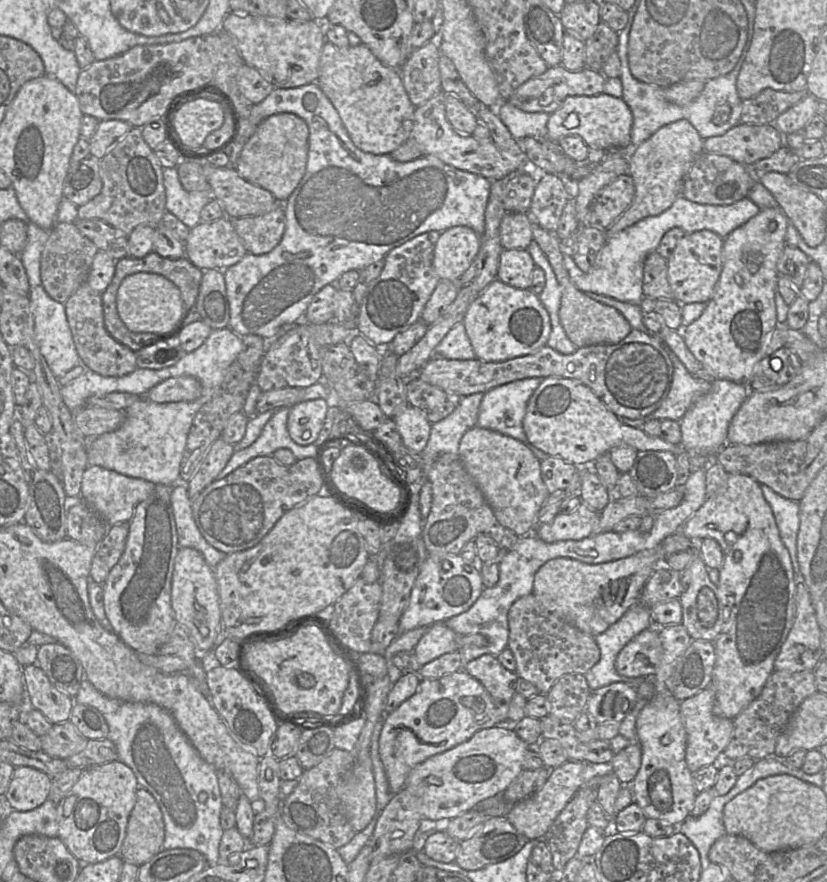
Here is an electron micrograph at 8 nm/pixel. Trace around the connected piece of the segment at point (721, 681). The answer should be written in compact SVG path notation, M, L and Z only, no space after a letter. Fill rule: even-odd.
M730 473L728 474L724 484L713 494L707 497L702 506L689 518L686 520L684 525L681 527L680 532L691 539L692 541L700 541L704 538L713 538L716 540L722 548L724 553L724 562L722 567L719 569L719 583L717 587L724 596L725 605L725 622L722 625L722 629L718 636L713 641L715 648L716 660L712 672L711 686L715 692L715 704L713 707L713 713L719 717L734 719L741 711L743 711L763 690L763 687L769 678L770 674L775 670L774 662L777 655L780 652L782 644L785 642L792 626L794 623L796 615L796 581L794 570L791 562L791 557L788 549L782 542L779 534L779 529L777 527L774 514L769 503L764 498L761 484L758 483L752 477L746 474L740 473ZM728 531L735 531L739 533L739 540L735 543L728 543L725 539L725 535ZM740 551L742 553L741 560L736 562L733 558L734 552Z

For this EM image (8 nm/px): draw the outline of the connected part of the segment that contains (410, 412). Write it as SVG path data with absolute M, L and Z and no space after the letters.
M410 405L392 419L396 423L403 445L421 453L428 443L432 425L423 412Z

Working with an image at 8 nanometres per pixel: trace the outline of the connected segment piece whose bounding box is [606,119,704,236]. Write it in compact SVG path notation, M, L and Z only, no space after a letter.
M678 120L657 130L650 138L632 148L628 155L628 174L632 177L635 194L630 207L620 215L606 230L607 236L613 235L632 226L638 221L657 216L672 206L675 200L682 196L685 177L694 161L704 152L704 139L688 120Z

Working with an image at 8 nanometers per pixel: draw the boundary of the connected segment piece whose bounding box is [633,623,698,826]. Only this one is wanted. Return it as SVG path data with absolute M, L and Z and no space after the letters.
M682 623L659 628L662 656L653 677L654 695L636 720L637 740L642 749L641 766L633 780L633 802L638 804L646 818L654 818L680 825L694 806L696 794L693 773L686 763L687 734L680 715L678 701L667 687L678 658L683 655L693 640Z

